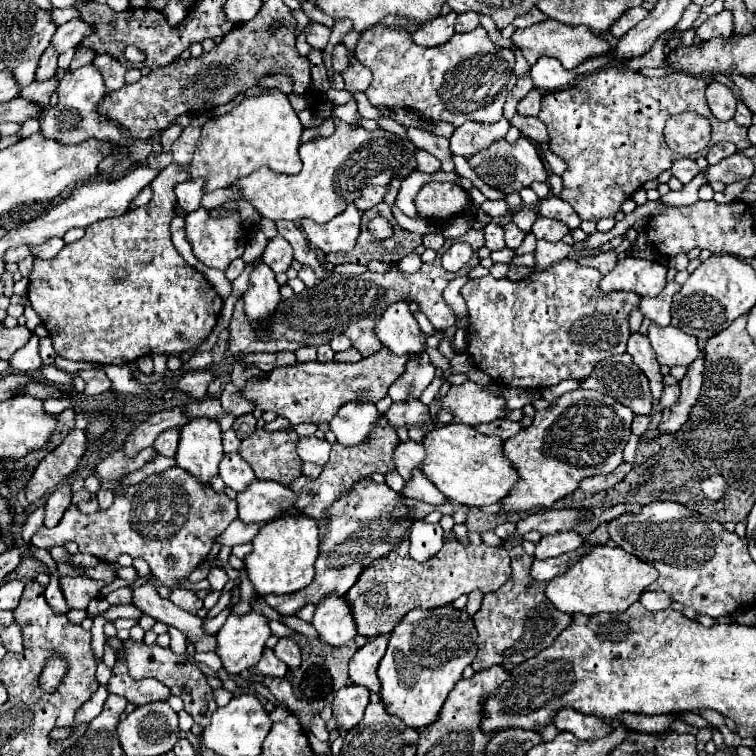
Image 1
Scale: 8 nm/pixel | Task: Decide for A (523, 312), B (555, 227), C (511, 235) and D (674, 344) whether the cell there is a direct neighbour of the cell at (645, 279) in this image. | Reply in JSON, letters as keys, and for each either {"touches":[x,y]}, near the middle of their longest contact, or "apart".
{"A":{"touches":[616,291]},"B":"apart","C":"apart","D":"apart"}

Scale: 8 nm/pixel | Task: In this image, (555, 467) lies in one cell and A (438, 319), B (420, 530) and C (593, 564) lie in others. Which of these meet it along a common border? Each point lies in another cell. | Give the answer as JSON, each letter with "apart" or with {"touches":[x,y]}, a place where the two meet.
{"A":"apart","B":"apart","C":"apart"}

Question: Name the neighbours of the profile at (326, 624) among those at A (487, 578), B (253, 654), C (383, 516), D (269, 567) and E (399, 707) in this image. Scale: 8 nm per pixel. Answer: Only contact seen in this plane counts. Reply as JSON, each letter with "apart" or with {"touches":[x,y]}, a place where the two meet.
{"A":{"touches":[351,613]},"B":"apart","C":{"touches":[329,595]},"D":"apart","E":"apart"}

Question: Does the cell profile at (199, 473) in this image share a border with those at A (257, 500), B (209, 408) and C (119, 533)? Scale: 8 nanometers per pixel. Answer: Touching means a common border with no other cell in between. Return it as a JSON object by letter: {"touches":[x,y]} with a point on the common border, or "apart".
{"A":"apart","B":{"touches":[209,419]},"C":{"touches":[192,475]}}

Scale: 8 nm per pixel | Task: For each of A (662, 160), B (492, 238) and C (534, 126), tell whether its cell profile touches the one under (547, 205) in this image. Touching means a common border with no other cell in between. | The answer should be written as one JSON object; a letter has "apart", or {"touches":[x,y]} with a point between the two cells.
{"A":{"touches":[571,207]},"B":"apart","C":"apart"}

